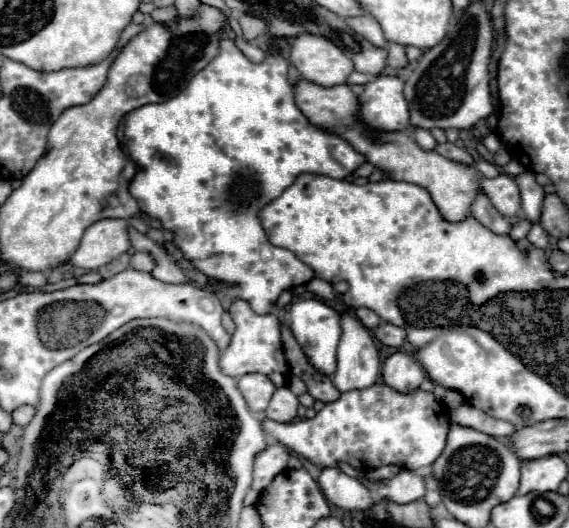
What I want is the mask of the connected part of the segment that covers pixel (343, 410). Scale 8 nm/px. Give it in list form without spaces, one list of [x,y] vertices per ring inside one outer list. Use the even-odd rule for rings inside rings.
[[[374,383],[366,389],[342,393],[338,401],[326,403],[312,419],[300,419],[296,423],[264,419],[262,427],[280,445],[320,469],[348,463],[360,471],[382,465],[400,465],[416,471],[430,467],[444,451],[450,417],[446,405],[432,391],[416,389],[412,393],[400,393],[386,383]]]

